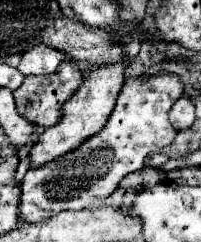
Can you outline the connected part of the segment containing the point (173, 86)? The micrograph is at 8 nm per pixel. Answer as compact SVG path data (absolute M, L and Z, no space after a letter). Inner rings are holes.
M166 72L150 78L148 82L140 78L128 78L110 116L110 124L102 134L94 134L90 142L84 142L70 158L62 162L50 162L42 170L28 170L22 182L20 218L28 222L40 222L50 214L62 210L84 210L96 204L96 200L110 196L118 182L144 166L146 156L156 154L160 148L168 146L176 138L176 130L168 122L168 112L172 104L182 96L182 82ZM36 208L46 212L36 212Z

